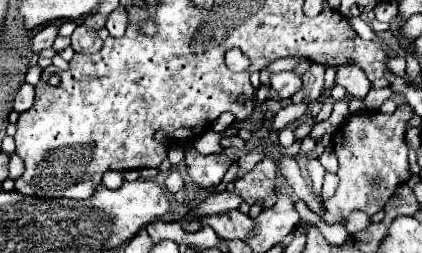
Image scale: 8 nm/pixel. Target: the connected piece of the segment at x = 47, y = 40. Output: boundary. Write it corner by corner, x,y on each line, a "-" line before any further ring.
48,25
48,27
44,27
42,31
38,31
38,33
34,35
34,39
32,39
32,51
34,51
34,53
40,53
42,49
52,47
56,35
58,35
58,25

